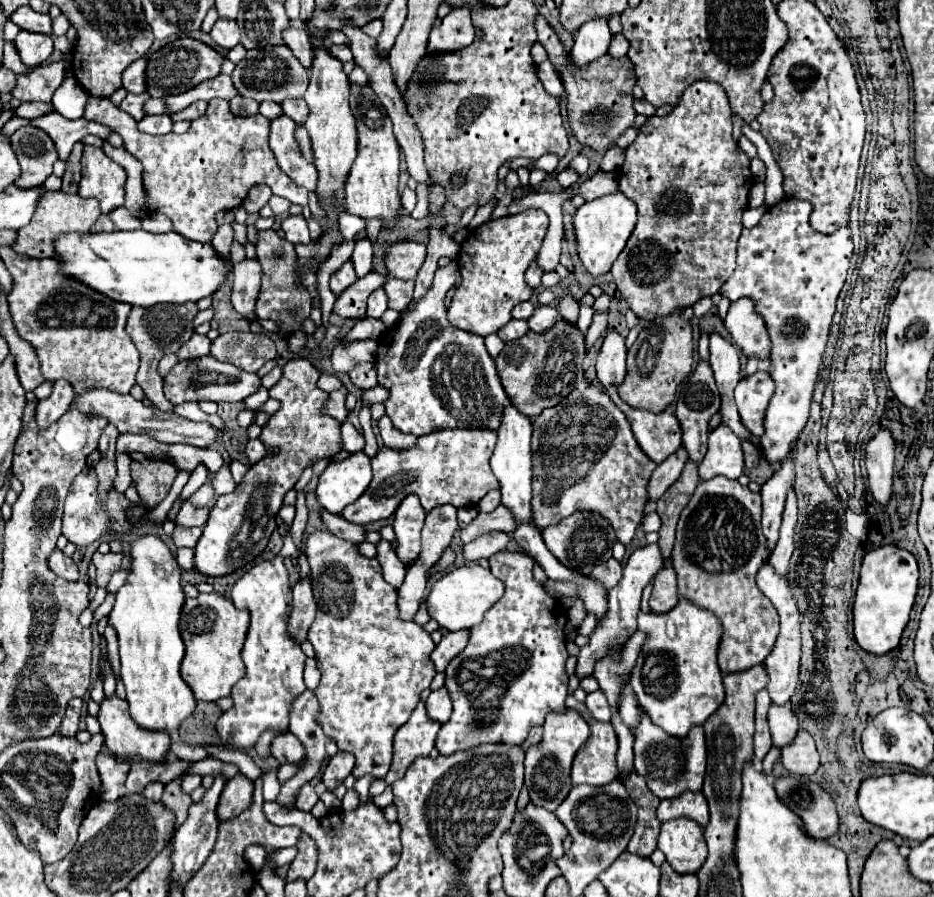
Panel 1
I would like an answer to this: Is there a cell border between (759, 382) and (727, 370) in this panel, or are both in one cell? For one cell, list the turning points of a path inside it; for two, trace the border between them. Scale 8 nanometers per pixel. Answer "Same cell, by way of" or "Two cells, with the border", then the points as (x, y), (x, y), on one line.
Two cells, with the border (744, 376), (736, 385), (734, 391), (736, 405), (744, 427), (758, 439)

